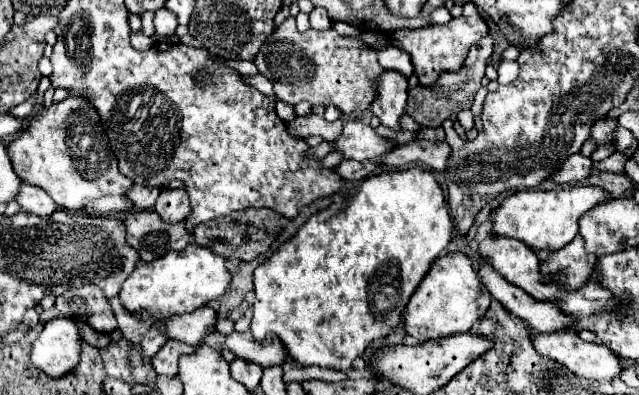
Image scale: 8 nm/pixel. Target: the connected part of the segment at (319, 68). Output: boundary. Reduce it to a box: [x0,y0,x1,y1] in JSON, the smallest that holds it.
[254,16,384,114]

